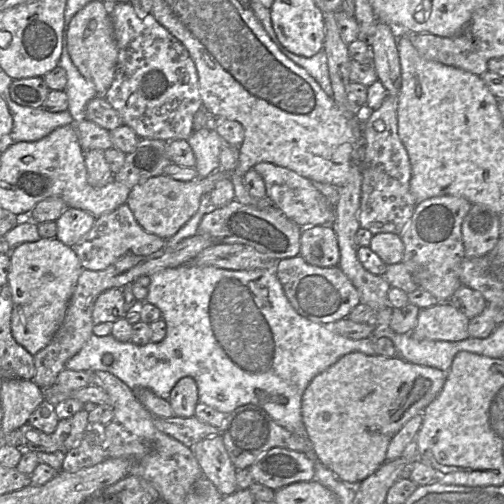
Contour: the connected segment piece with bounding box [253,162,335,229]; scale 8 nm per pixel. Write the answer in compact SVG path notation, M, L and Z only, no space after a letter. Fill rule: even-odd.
M260 162L253 168L265 181L266 197L286 216L301 226L314 227L317 225L332 225L335 219L334 206L313 185L312 181L295 171L268 162Z

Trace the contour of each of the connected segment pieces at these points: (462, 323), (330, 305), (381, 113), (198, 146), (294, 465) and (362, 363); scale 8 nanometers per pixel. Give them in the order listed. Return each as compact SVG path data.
M449 302L438 303L434 306L420 309L415 328L410 333L419 340L461 341L467 339L470 319Z
M298 255L278 261L277 276L292 307L316 323L329 324L344 319L360 303L357 289L338 266L317 267Z
M386 96L382 105L372 111L363 124L364 157L358 219L360 227L373 235L402 235L408 226L417 202L410 191L411 163L398 136L396 98Z
M214 129L194 130L187 141L195 154L194 168L198 178L205 178L220 169L219 155L225 143Z
M281 447L270 449L249 470L254 482L274 491L293 483L314 479L312 458Z
M351 352L316 375L302 396L301 413L314 456L341 481L356 487L386 460L392 437L416 414L423 412L441 391L447 372L412 364L400 357L368 356Z

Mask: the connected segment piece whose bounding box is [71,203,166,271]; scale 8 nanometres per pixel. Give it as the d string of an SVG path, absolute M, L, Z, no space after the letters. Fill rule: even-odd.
M125 203L96 218L90 231L71 248L77 254L83 269L100 271L128 253L148 256L162 249L165 244L165 239L147 232L138 224L128 204Z

